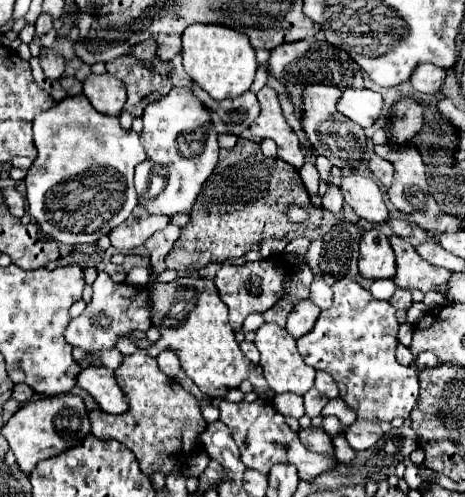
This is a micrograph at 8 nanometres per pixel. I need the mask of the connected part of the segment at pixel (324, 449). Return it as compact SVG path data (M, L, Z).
M313 426L299 428L297 434L299 434L299 438L307 450L319 452L319 454L329 454L329 456L335 454L333 444L331 444L331 436L323 428L313 428Z

